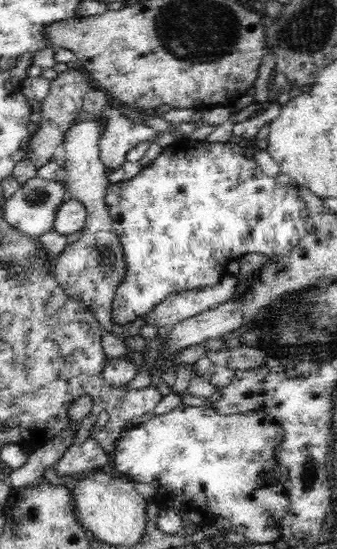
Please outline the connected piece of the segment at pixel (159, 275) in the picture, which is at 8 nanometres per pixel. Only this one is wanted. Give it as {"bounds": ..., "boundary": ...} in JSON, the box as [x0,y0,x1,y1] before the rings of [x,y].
{"bounds":[105,138,309,326],"boundary":[[[181,138],[169,144],[162,152],[148,165],[140,169],[140,172],[130,180],[117,183],[110,183],[105,196],[105,203],[111,216],[114,230],[120,237],[120,246],[124,253],[124,262],[128,263],[127,276],[117,286],[113,297],[113,320],[120,326],[146,317],[160,302],[163,302],[170,294],[187,292],[188,290],[201,290],[210,286],[216,286],[225,275],[229,273],[228,266],[234,261],[240,260],[248,253],[262,253],[269,257],[281,257],[288,255],[299,243],[299,240],[307,233],[306,220],[309,212],[306,210],[306,203],[298,195],[298,185],[281,184],[276,182],[274,177],[266,175],[254,157],[247,158],[238,142],[230,143],[208,143],[208,141],[197,141],[194,138]]]}

